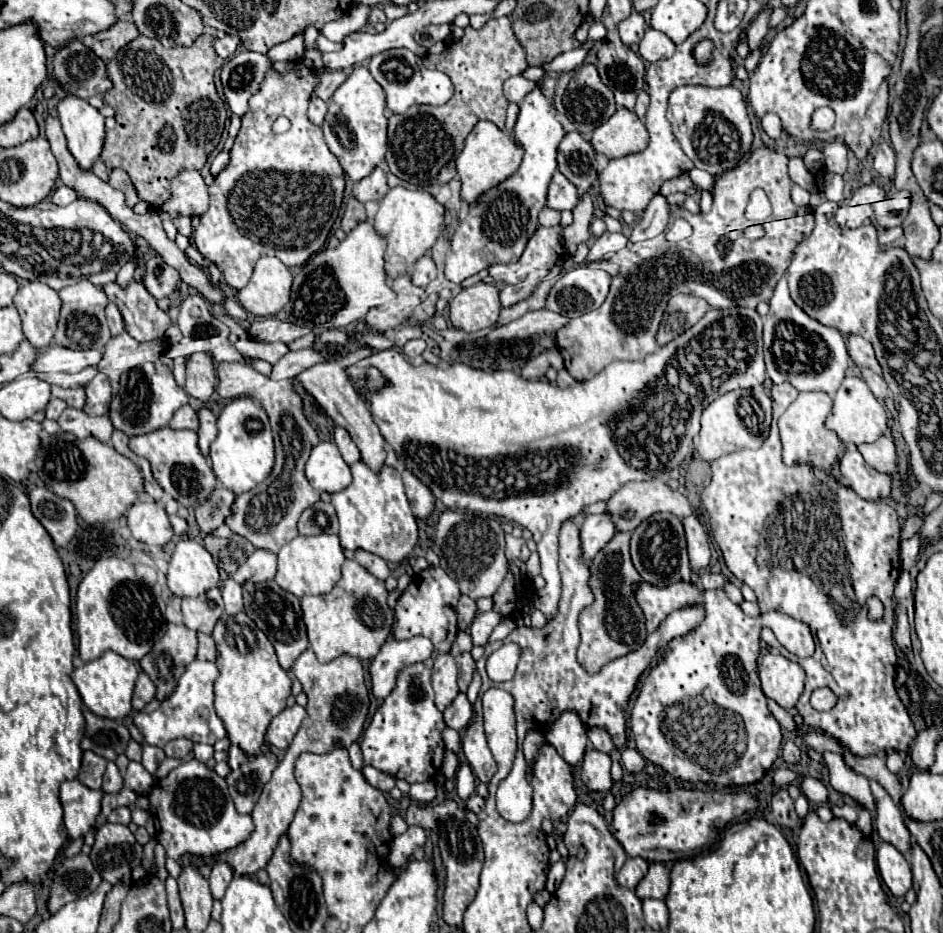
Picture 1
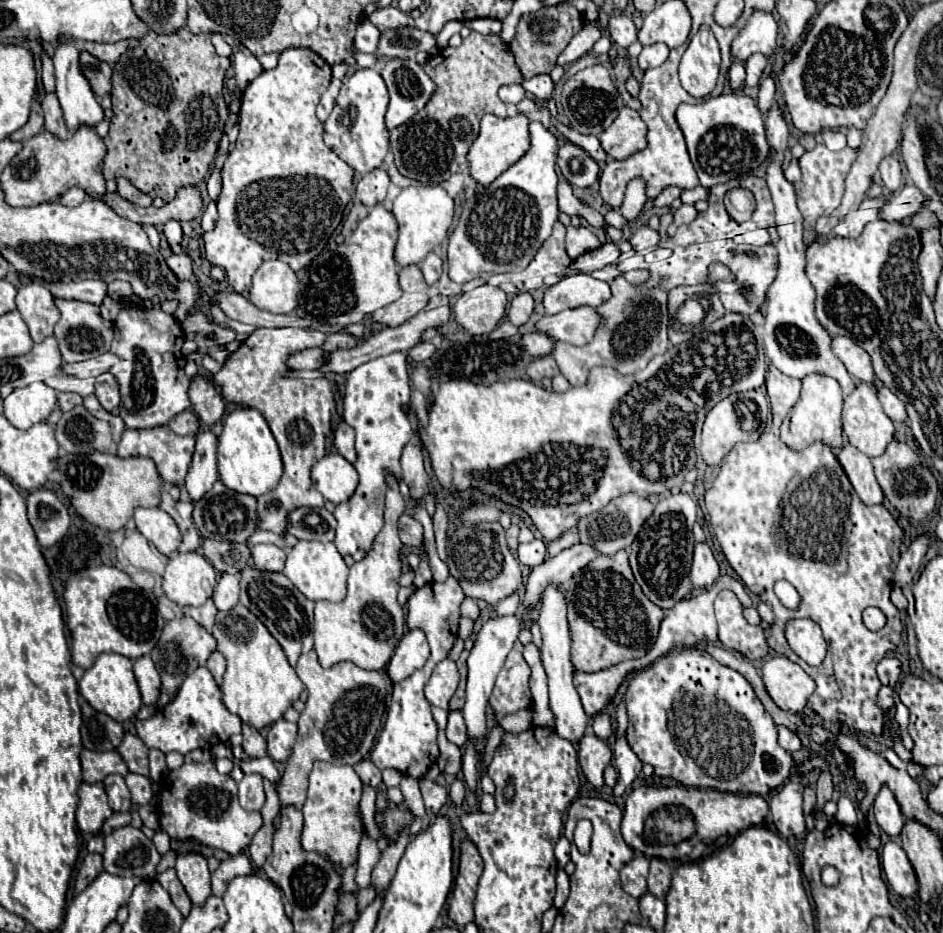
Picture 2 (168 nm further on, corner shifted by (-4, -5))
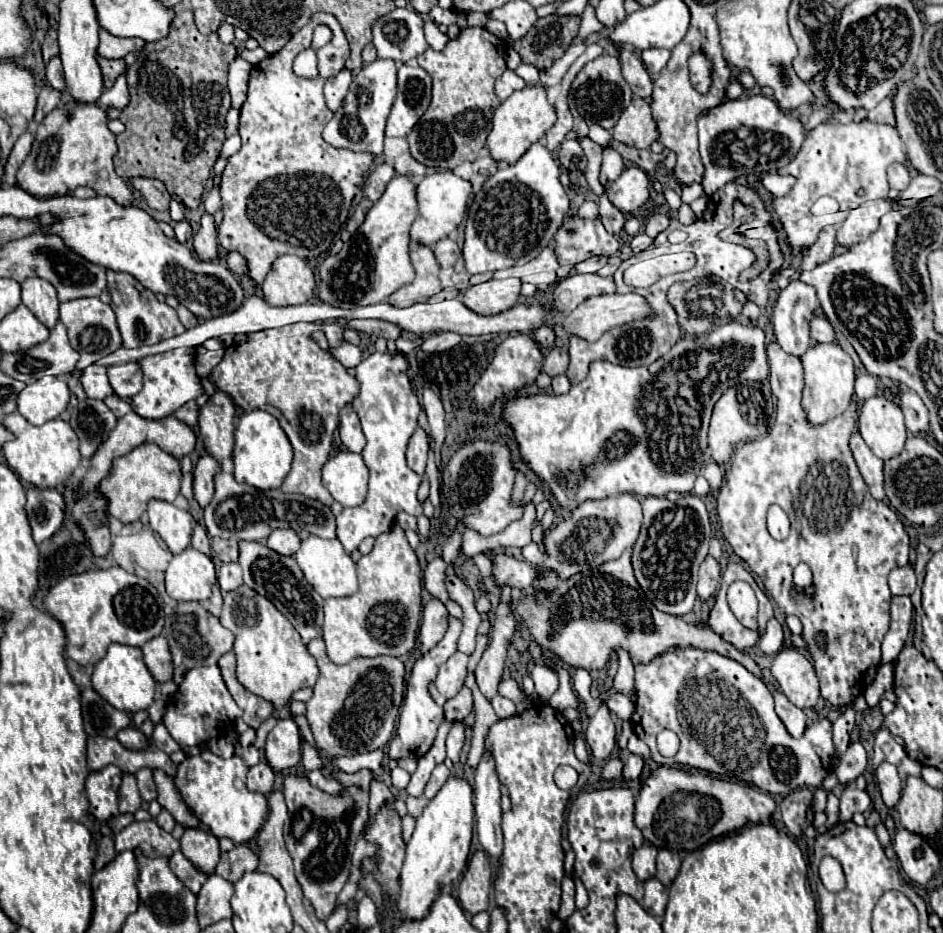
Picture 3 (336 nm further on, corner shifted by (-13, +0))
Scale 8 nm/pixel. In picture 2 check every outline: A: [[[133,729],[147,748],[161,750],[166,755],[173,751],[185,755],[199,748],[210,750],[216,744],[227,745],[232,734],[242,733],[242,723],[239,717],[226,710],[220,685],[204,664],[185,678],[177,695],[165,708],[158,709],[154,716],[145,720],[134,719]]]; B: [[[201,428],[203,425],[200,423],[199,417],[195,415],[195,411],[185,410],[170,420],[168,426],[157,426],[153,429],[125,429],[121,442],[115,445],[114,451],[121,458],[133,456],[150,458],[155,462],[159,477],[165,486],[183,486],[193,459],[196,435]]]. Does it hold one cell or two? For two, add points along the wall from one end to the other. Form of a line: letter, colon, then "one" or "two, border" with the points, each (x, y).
A: one
B: two, border (167, 426), (175, 433), (195, 436)

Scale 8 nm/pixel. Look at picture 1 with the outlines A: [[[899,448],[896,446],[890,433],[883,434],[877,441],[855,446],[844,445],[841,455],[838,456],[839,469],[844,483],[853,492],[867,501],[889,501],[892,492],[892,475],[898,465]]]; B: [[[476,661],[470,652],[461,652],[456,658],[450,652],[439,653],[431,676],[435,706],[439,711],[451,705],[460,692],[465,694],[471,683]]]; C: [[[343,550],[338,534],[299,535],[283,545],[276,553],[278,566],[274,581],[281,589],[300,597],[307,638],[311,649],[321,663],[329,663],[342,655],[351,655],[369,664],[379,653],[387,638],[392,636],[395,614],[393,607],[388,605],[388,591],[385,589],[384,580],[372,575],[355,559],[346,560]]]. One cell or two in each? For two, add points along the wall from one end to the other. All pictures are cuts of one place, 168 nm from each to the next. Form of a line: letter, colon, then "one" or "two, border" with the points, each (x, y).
A: two, border (858, 446), (857, 449), (868, 464), (890, 476)
B: two, border (456, 658), (457, 688), (460, 691)
C: two, border (345, 559), (340, 567), (340, 578), (330, 591), (324, 594), (306, 594), (300, 598)

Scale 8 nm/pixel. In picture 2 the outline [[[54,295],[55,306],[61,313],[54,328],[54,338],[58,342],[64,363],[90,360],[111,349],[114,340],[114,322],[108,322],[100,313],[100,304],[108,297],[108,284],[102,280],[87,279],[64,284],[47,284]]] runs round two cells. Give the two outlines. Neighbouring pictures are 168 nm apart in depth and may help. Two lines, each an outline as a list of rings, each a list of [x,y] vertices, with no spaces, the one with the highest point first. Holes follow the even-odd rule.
[[[87,279],[64,284],[47,284],[54,297],[82,300],[100,306],[108,297],[108,284],[102,280]]]
[[[54,297],[54,301],[61,313],[60,320],[54,328],[54,338],[58,342],[64,363],[90,360],[110,351],[114,340],[114,322],[108,322],[101,317],[100,306],[59,297]]]

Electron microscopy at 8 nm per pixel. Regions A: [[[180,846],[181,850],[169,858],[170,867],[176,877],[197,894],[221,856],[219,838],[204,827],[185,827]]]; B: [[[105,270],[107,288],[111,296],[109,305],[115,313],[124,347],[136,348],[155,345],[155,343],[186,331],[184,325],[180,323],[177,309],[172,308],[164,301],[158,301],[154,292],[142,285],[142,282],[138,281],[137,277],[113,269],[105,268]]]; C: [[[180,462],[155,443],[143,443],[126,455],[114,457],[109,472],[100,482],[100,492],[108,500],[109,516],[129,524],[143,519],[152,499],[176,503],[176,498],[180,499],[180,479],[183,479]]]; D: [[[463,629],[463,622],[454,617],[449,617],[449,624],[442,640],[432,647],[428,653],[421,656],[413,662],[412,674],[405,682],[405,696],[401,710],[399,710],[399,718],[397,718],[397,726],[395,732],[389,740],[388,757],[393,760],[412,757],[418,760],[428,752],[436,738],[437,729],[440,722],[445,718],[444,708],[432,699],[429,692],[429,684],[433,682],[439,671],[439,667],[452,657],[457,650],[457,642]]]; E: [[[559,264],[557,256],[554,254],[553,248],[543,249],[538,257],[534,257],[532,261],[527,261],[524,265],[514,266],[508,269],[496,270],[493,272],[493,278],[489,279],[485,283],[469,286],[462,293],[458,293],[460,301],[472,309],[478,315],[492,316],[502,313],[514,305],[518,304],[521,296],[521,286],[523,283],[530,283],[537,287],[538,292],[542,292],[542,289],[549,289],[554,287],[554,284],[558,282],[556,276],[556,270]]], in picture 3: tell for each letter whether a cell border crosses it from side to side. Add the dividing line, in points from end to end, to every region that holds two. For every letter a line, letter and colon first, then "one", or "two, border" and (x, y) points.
A: two, border (180, 852), (193, 863), (206, 875)
B: one
C: one
D: one
E: two, border (493, 278), (500, 279), (513, 276), (523, 282)

